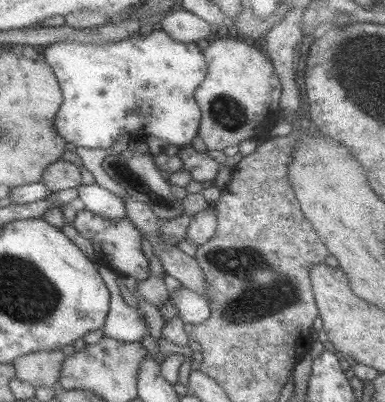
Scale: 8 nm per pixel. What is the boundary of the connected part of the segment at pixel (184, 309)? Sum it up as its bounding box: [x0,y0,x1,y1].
[169,285,210,325]

